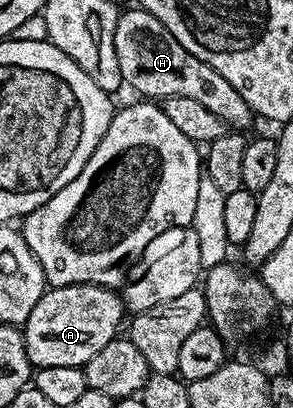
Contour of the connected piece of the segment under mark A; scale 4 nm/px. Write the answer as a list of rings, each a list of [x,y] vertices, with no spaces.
[[[95,282],[47,289],[28,316],[22,339],[31,367],[84,367],[104,344],[119,337],[118,325],[124,315],[123,299],[117,289],[98,286]]]

